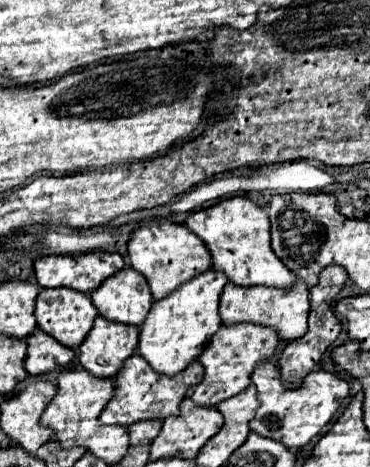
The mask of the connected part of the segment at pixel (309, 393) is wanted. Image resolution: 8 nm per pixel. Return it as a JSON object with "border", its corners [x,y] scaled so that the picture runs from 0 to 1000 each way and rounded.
{"border":[[[703,777],[681,799],[681,820],[697,833],[703,872],[692,880],[692,893],[676,901],[676,923],[762,949],[784,966],[805,966],[811,957],[832,953],[838,940],[892,906],[924,854],[941,846],[941,820],[886,794],[843,794],[822,807],[816,829],[773,833],[757,816],[746,782],[735,777]]]}

